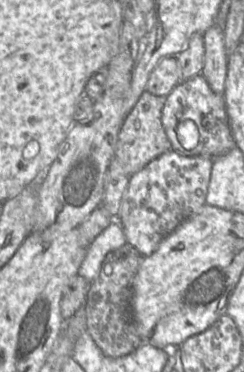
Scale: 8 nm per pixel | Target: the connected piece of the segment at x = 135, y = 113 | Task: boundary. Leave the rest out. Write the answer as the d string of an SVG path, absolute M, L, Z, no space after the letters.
M145 90L130 113L124 118L118 135L115 156L129 176L143 169L163 153L172 150L172 145L162 125L162 109L166 97L156 96Z

